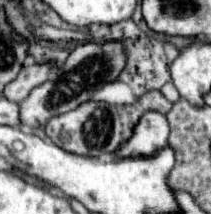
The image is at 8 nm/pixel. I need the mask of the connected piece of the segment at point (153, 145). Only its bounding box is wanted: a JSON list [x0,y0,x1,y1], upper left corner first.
[116,112,168,156]

